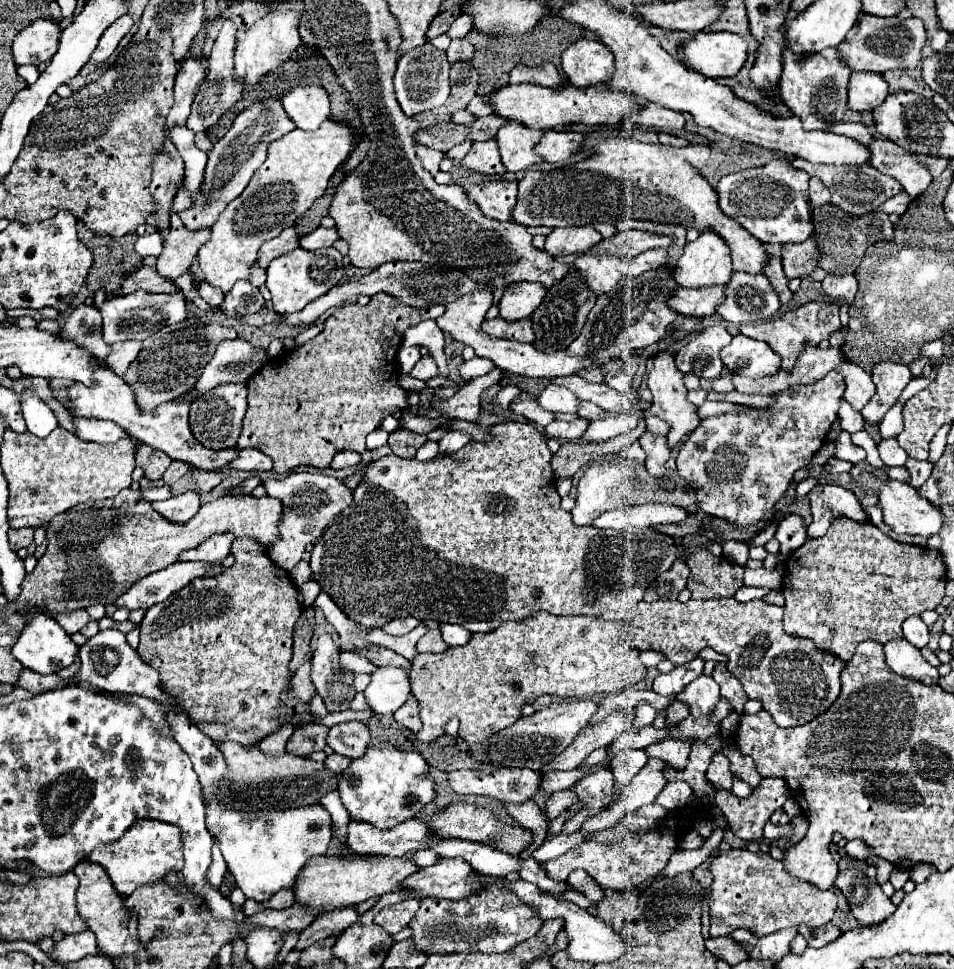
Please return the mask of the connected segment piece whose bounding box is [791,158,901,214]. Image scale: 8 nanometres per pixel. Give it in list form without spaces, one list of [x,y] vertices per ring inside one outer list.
[[[793,158],[791,162],[795,168],[805,170],[809,176],[817,176],[831,192],[831,202],[839,208],[843,208],[845,212],[851,214],[867,214],[877,210],[885,200],[893,198],[895,194],[901,192],[901,184],[887,174],[879,174],[871,164],[861,164],[861,166],[851,166],[851,164],[843,164],[843,166],[827,166],[827,164],[811,164],[803,158]]]

